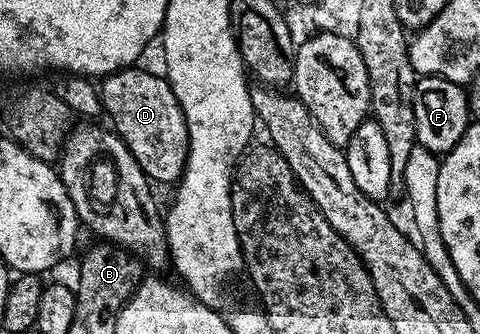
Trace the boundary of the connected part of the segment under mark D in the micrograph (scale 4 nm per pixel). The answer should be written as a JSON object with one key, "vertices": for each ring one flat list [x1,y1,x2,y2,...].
{"vertices":[[127,68,117,70,115,74,105,75,102,82,102,106,110,117,109,125,115,134,126,142,126,147,132,152,136,164,146,173,151,183,177,183,186,170,186,157,190,151,190,137,188,124,180,104,176,100,176,92,171,88,169,81,161,73,153,74,150,70]]}

